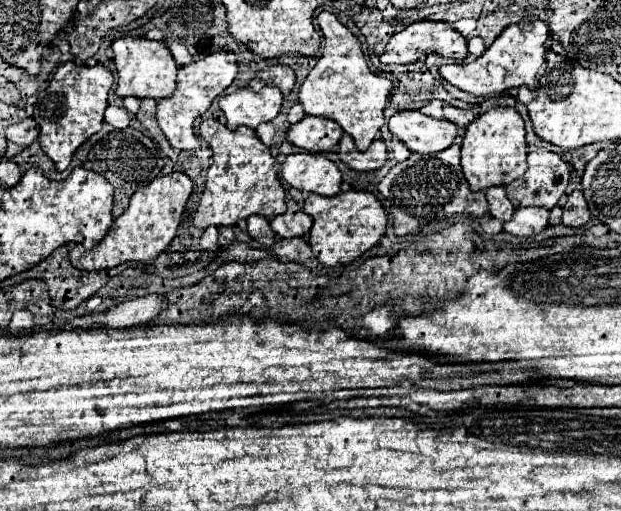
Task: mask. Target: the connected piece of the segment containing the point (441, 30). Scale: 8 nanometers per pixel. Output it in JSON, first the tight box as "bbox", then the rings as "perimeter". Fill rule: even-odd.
{"bbox":[380,21,468,65],"perimeter":[[[416,21],[416,23],[408,25],[404,31],[392,35],[392,39],[386,45],[384,55],[380,55],[380,61],[386,63],[386,65],[392,65],[392,63],[408,65],[408,63],[418,61],[422,55],[430,55],[430,53],[444,55],[444,57],[450,57],[450,59],[456,59],[456,61],[464,61],[468,57],[466,39],[456,29],[452,29],[448,23],[440,23],[440,21]]]}

